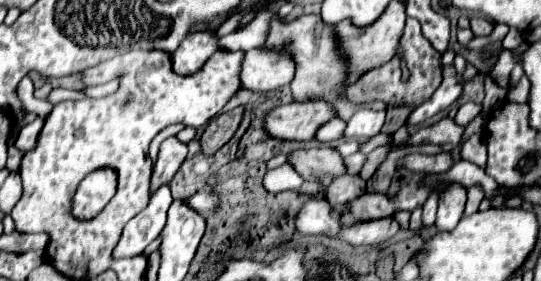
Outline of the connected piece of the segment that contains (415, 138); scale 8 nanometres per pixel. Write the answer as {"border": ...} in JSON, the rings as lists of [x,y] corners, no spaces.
{"border":[[[444,117],[434,125],[420,127],[418,132],[408,139],[408,146],[431,143],[440,145],[444,151],[452,151],[458,145],[462,133],[464,133],[464,127],[460,127],[452,119]]]}

